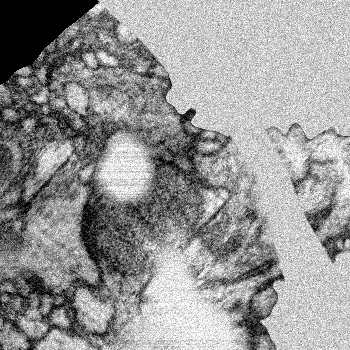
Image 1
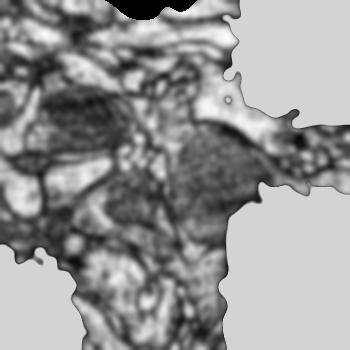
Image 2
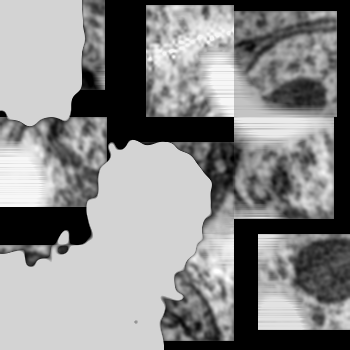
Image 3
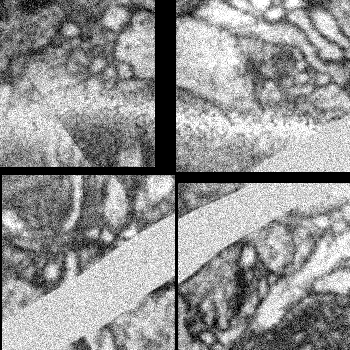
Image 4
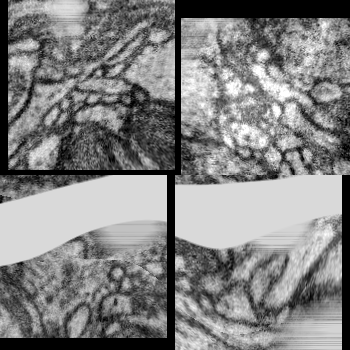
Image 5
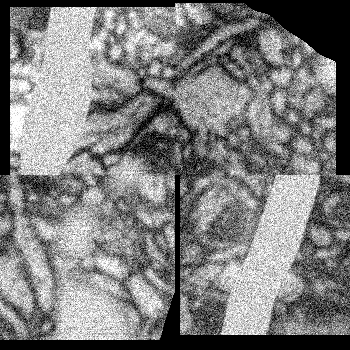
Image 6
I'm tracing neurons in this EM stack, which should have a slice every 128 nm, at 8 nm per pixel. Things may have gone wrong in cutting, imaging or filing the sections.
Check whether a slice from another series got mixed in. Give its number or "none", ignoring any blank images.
3

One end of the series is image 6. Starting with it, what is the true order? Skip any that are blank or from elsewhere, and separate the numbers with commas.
6, 5, 4, 2, 1

